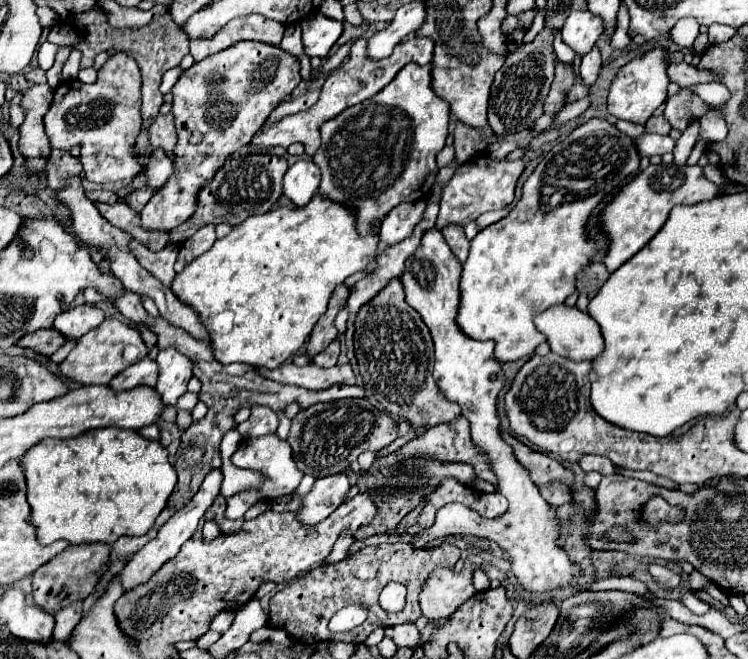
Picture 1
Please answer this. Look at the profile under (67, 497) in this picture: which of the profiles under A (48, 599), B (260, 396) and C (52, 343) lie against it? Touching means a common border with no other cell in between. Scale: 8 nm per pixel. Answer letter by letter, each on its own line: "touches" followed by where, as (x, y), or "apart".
A: touches (91, 543)
B: touches (158, 514)
C: apart

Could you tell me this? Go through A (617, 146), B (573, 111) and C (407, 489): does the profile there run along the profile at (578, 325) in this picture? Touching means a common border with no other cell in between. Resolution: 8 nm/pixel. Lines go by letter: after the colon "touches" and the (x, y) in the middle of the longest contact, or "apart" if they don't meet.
A: touches (542, 312)
B: apart
C: apart

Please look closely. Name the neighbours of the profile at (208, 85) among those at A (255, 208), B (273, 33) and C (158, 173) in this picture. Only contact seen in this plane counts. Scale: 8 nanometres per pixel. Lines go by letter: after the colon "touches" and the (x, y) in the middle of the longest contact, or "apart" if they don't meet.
A: touches (197, 198)
B: touches (235, 43)
C: touches (168, 176)

